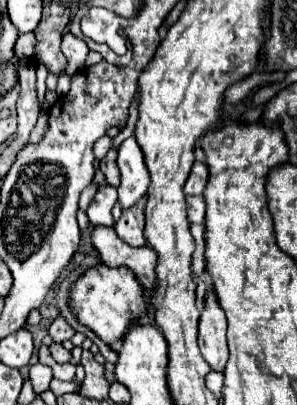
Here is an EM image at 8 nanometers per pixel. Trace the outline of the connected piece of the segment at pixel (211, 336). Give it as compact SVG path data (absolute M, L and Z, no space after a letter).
M211 288L211 292L205 296L205 308L199 320L199 348L213 370L225 370L227 364L229 350L225 330L227 330L225 312L221 304L217 304L217 296Z

